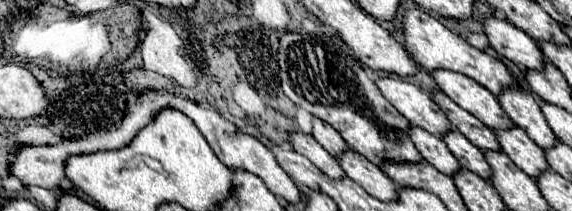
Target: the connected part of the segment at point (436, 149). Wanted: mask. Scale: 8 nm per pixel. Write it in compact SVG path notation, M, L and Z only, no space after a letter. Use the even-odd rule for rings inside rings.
M411 126L411 140L417 146L417 150L421 152L421 156L433 164L439 172L447 174L447 176L455 176L459 172L459 162L457 158L449 152L449 148L445 146L445 142L417 126Z

